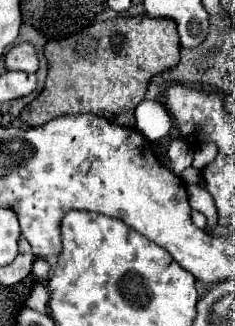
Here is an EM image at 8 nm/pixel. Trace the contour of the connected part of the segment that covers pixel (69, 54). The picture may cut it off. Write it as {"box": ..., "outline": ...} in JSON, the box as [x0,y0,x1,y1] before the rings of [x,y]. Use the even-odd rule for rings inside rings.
{"box":[20,16,180,128],"outline":[[[148,16],[112,18],[96,22],[66,40],[46,42],[44,56],[48,60],[44,90],[20,112],[20,120],[26,126],[34,128],[58,116],[92,112],[130,128],[134,126],[134,110],[144,98],[148,80],[178,64],[180,42],[172,20]]]}

